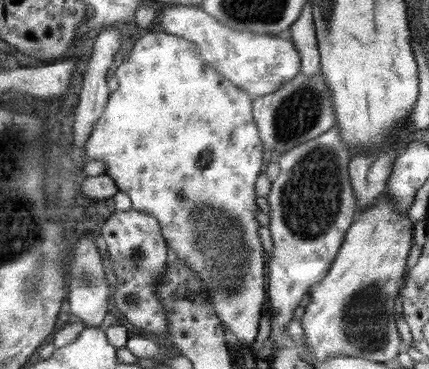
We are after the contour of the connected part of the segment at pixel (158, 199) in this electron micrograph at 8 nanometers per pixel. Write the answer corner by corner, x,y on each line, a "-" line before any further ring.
155,30
142,35
136,41
124,60
115,72
118,78
118,88
110,92
108,102
104,106
104,113
94,123
94,128
86,140
86,156
90,160
102,161
105,164
104,173
111,176
118,190
126,192
130,196
133,209
152,215
160,224
162,237
167,247
176,252
178,260
183,262
189,271
197,278
197,281
208,292
209,305
217,316
217,319
226,326
226,329
236,335
238,345
250,348
256,339
258,326
262,317
262,305
267,301
267,267
268,254
262,246
260,239
260,223
256,220
261,209
256,204
260,194
254,190
254,184
258,175
262,173
262,159
264,159
264,145
258,135
258,128
252,115
253,98
236,87
232,81
222,77
218,71
214,71
210,65
203,63
195,46
187,39
179,35
172,35
164,30

